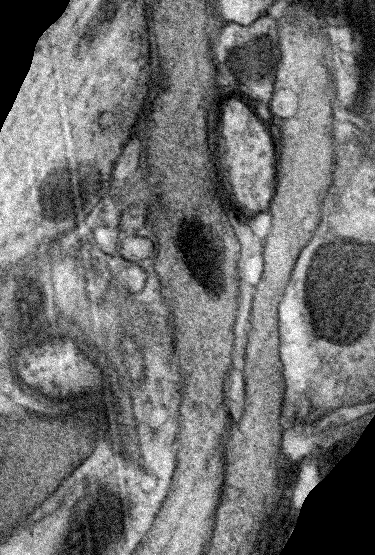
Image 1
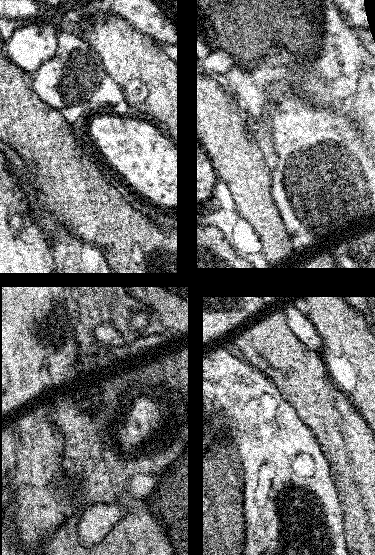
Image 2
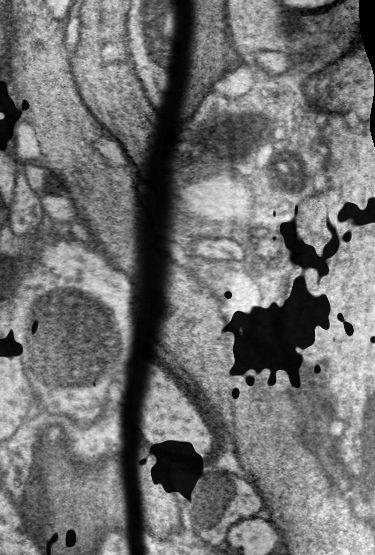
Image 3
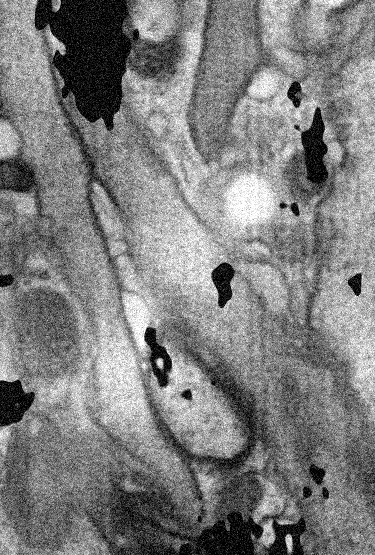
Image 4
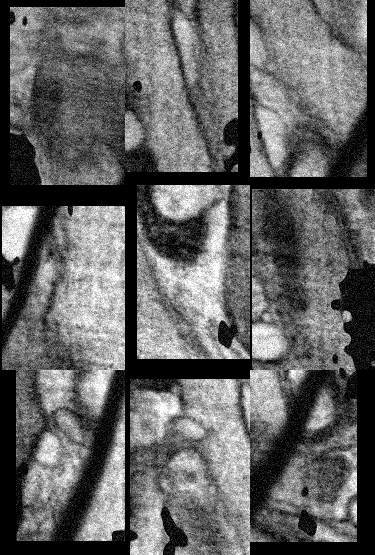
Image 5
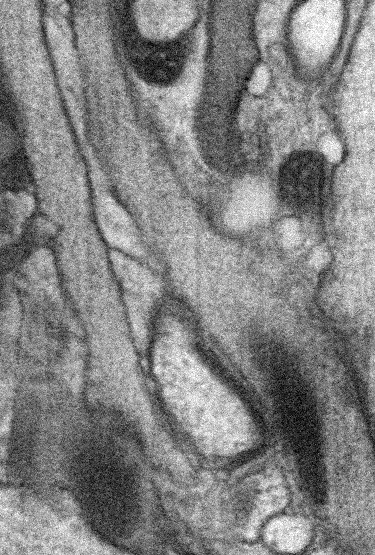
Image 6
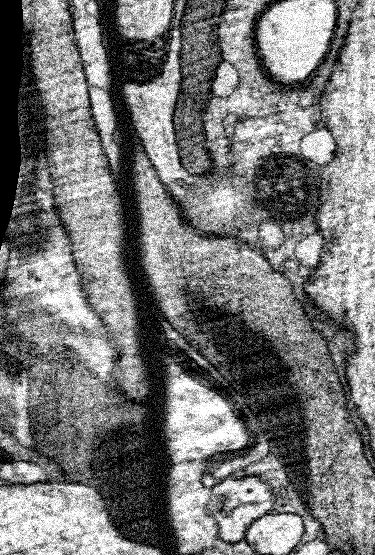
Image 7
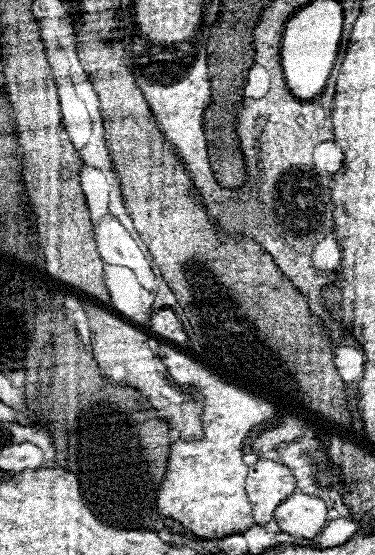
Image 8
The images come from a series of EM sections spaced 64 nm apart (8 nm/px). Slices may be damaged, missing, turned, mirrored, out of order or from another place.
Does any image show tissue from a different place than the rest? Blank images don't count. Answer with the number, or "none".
none

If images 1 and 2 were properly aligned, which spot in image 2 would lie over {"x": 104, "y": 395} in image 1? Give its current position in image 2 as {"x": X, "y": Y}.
{"x": 212, "y": 422}

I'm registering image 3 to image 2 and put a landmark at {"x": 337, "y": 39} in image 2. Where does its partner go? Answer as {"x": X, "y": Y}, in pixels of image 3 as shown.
{"x": 18, "y": 484}

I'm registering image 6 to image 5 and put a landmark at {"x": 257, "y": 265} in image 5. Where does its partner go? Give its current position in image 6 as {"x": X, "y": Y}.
{"x": 277, "y": 457}

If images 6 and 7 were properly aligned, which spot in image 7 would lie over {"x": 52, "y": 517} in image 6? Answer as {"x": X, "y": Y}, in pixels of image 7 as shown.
{"x": 78, "y": 516}

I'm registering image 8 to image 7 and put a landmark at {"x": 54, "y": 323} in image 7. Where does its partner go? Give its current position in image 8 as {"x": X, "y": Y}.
{"x": 50, "y": 304}

